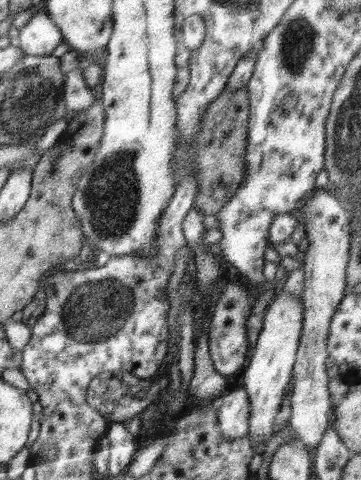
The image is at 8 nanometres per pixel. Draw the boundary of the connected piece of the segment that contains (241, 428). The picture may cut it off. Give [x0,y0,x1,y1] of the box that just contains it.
[217,387,251,440]

